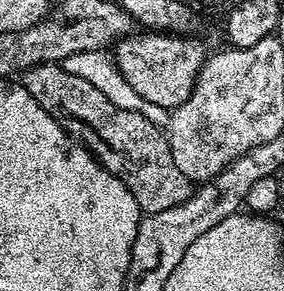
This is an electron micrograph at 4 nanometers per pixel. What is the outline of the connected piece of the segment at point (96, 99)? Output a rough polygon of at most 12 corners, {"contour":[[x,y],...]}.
{"contour":[[43,63],[19,83],[135,195],[142,214],[193,193],[168,136]]}

